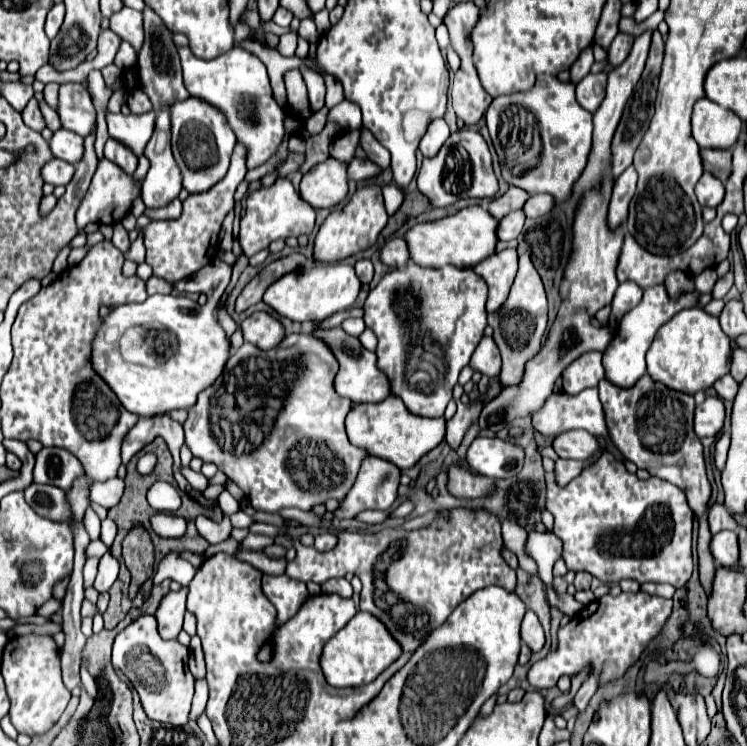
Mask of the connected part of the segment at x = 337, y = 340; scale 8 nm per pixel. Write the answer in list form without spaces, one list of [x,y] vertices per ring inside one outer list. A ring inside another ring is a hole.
[[[341,327],[329,329],[329,331],[315,331],[317,337],[323,341],[329,341],[329,347],[333,349],[337,361],[339,361],[339,373],[337,373],[337,383],[335,389],[341,397],[351,399],[353,403],[381,403],[391,395],[391,383],[387,375],[377,367],[377,355],[367,351],[359,339],[349,337]]]

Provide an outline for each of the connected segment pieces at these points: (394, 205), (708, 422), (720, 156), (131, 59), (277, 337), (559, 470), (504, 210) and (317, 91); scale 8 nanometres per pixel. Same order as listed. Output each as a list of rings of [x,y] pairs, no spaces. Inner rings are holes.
[[[383,187],[383,199],[385,199],[387,215],[393,215],[403,203],[403,193],[397,187]]]
[[[707,397],[695,409],[695,433],[703,437],[715,437],[725,423],[725,405],[719,397]]]
[[[703,149],[703,167],[705,171],[709,171],[711,175],[715,175],[717,179],[721,179],[723,183],[729,179],[731,175],[731,151],[723,149]]]
[[[121,41],[119,51],[117,51],[113,63],[115,63],[119,69],[129,69],[129,67],[135,65],[135,61],[137,61],[137,57],[135,57],[135,49],[131,49],[131,45],[129,45],[127,41]]]
[[[265,311],[249,315],[241,323],[241,329],[243,329],[245,341],[249,341],[261,349],[273,349],[285,339],[283,323]]]
[[[557,459],[555,463],[555,481],[559,487],[569,485],[571,479],[575,479],[587,465],[591,465],[591,461],[569,461],[569,459]]]
[[[509,187],[509,191],[497,199],[493,199],[489,203],[489,213],[493,213],[493,217],[497,219],[503,219],[507,213],[511,211],[517,211],[517,209],[523,209],[525,201],[531,197],[531,193],[519,189],[519,187]]]
[[[308,67],[300,68],[305,83],[307,83],[307,91],[309,91],[309,105],[311,109],[321,109],[323,107],[323,95],[326,94],[326,87],[323,85],[323,77],[317,75],[315,71],[309,71]]]

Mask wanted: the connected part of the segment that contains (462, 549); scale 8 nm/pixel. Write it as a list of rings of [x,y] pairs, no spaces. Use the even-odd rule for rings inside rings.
[[[453,509],[451,521],[443,521],[441,517],[437,517],[437,521],[431,527],[419,529],[419,531],[403,531],[403,529],[391,529],[391,527],[387,527],[379,533],[373,533],[373,535],[341,531],[339,543],[327,553],[319,553],[313,547],[303,547],[297,541],[295,543],[297,559],[287,563],[285,575],[291,579],[297,579],[297,581],[303,581],[303,583],[313,581],[319,585],[331,577],[345,577],[347,573],[357,575],[363,583],[361,603],[359,603],[361,611],[367,611],[367,613],[375,615],[377,619],[381,619],[385,623],[385,627],[389,627],[393,637],[397,637],[401,641],[403,651],[415,651],[427,639],[427,635],[433,629],[437,629],[439,625],[443,625],[447,621],[447,617],[453,613],[453,609],[461,601],[465,601],[471,593],[475,593],[477,589],[483,589],[491,583],[497,583],[509,591],[515,589],[515,571],[501,557],[501,547],[503,547],[501,523],[497,521],[495,515],[491,515],[487,511]],[[387,553],[395,559],[385,569],[377,571],[377,567],[375,567],[377,559]]]

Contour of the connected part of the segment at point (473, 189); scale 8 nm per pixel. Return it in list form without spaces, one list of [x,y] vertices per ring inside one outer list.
[[[455,131],[443,143],[435,157],[425,157],[417,173],[419,191],[431,199],[433,207],[447,207],[465,197],[495,197],[499,191],[499,181],[493,173],[491,153],[487,141],[477,131]]]

